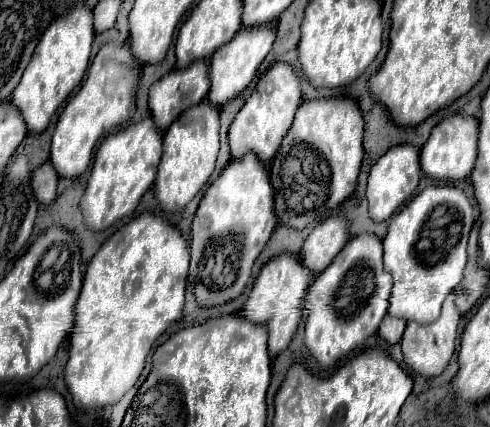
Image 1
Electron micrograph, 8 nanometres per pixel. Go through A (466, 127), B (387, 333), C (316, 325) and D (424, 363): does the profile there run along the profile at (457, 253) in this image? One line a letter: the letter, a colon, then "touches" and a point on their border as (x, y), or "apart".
A: touches (444, 183)
B: touches (397, 317)
C: touches (389, 273)
D: touches (434, 319)

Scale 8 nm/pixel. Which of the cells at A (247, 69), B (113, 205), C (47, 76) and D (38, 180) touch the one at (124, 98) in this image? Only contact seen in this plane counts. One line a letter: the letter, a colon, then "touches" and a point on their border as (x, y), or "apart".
A: apart
B: touches (98, 144)
C: touches (81, 82)
D: touches (54, 168)

